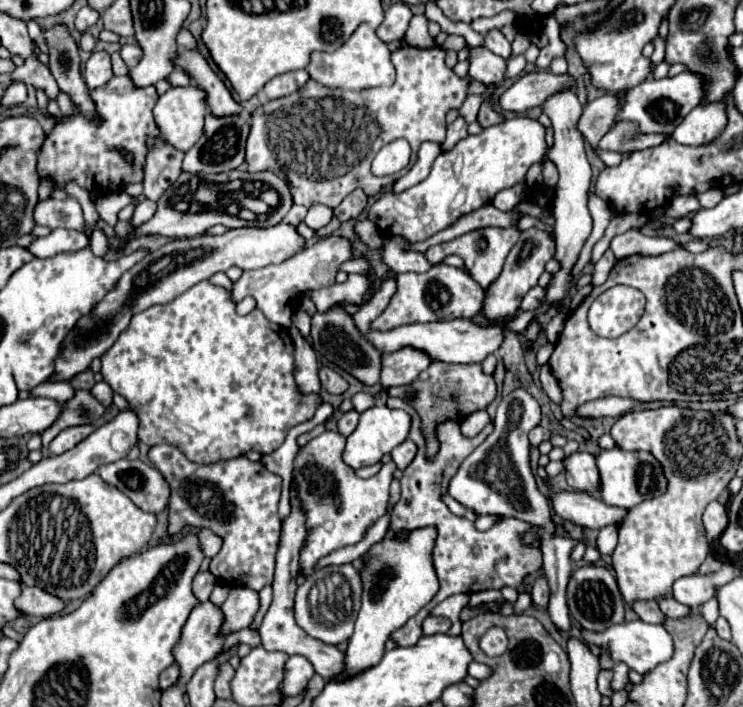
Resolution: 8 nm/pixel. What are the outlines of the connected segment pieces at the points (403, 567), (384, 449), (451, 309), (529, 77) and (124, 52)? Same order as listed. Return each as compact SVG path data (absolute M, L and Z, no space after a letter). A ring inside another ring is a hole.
M416 529L412 533L404 533L404 539L382 539L364 555L366 565L362 569L362 607L356 617L354 635L350 637L348 649L344 653L344 673L340 677L334 677L334 681L352 677L376 665L384 655L384 643L388 641L390 633L400 629L436 595L438 581L432 569L434 539L436 529Z
M374 405L360 415L358 427L346 439L346 449L342 453L342 459L346 465L350 465L354 469L360 469L364 465L374 465L408 437L408 429L410 429L408 413L404 413L400 409L388 409L386 405Z
M434 265L426 273L402 273L396 279L398 291L392 297L388 309L376 319L376 329L394 329L396 325L406 325L412 321L450 321L474 317L482 309L484 289L466 273L450 265Z
M548 71L526 73L514 85L510 85L502 95L498 95L498 109L522 113L522 111L528 111L532 107L538 107L538 105L544 103L544 97L550 97L552 93L556 93L556 89L560 89L560 85L564 85L564 81L568 81L568 85L574 87L574 79L570 75L554 75L554 73L548 73Z
M122 45L120 55L122 55L124 63L128 67L132 67L132 65L136 65L136 61L140 61L140 47L138 45Z

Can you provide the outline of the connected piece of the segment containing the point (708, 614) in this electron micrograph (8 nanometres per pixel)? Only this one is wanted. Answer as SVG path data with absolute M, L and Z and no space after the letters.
M716 589L715 591L715 596L713 597L713 600L706 602L701 609L701 613L704 619L707 621L707 623L710 626L714 626L716 623L716 620L719 617L718 601L716 599L717 591L718 589Z

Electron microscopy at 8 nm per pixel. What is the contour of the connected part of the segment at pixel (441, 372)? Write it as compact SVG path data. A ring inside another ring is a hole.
M434 361L434 363L430 363L430 367L426 371L422 371L418 375L416 381L412 381L412 385L390 387L388 395L404 399L416 409L416 413L420 415L422 433L424 433L426 445L428 445L426 457L434 459L434 455L440 449L440 443L436 439L436 427L446 421L462 421L464 417L468 417L480 409L486 409L488 401L494 401L494 397L496 397L496 381L492 375L482 373L482 367L478 363L450 365L450 363Z

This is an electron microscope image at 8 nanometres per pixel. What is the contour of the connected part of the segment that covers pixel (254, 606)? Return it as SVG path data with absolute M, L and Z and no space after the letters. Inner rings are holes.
M230 589L228 599L220 607L224 621L222 621L218 635L230 635L230 633L246 629L252 623L252 617L256 615L258 607L260 607L260 601L258 601L256 591L252 591L252 589Z

